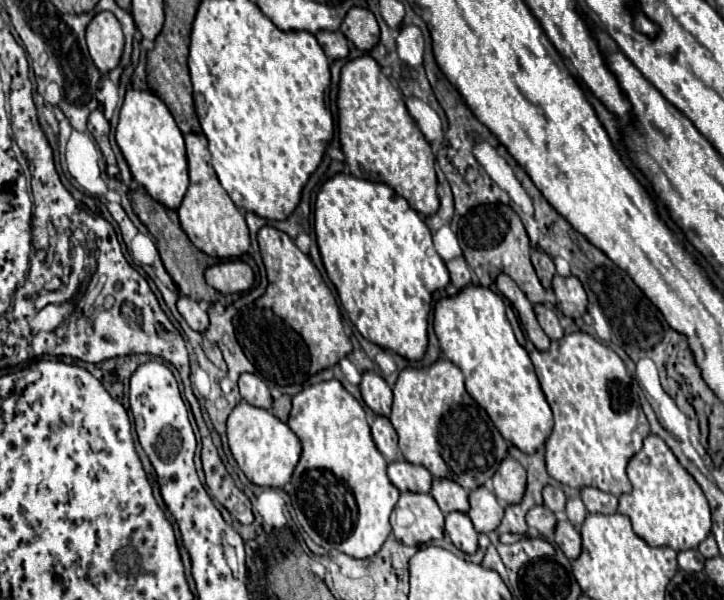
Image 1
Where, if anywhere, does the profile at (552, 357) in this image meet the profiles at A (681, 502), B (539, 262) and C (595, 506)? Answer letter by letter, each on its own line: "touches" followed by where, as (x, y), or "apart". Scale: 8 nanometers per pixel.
A: touches (628, 464)
B: apart
C: touches (599, 489)

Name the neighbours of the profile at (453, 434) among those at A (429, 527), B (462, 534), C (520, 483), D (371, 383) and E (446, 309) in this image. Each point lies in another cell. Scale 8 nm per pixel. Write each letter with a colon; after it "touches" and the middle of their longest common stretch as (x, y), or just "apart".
A: apart
B: apart
C: touches (498, 467)
D: touches (392, 400)
E: touches (474, 399)

